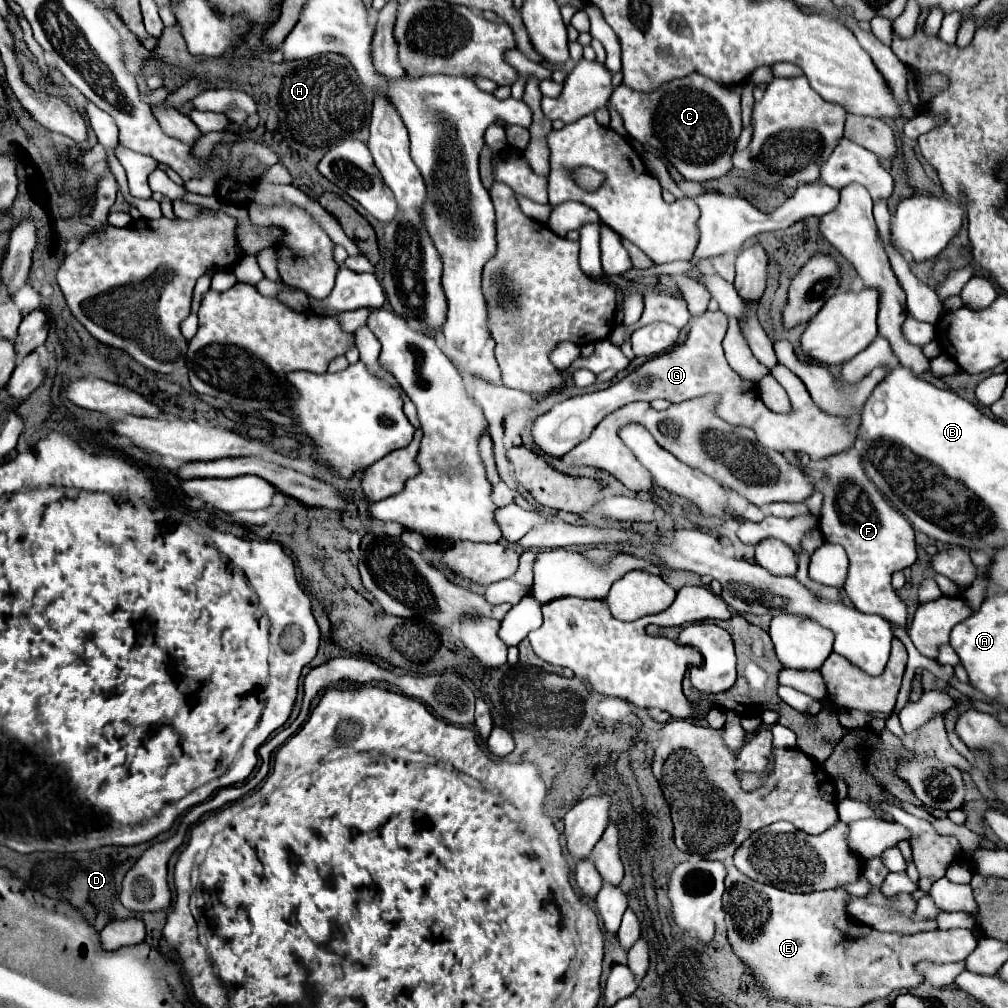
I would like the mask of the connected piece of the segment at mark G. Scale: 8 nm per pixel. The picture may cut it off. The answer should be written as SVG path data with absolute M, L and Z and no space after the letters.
M703 312L701 316L693 316L689 322L691 330L687 334L687 340L669 352L655 356L647 360L643 366L633 370L629 376L625 376L621 382L593 392L569 398L561 404L555 404L547 414L539 416L533 422L533 442L541 452L563 456L571 448L575 448L579 442L587 440L593 432L593 428L611 412L623 408L625 404L645 400L651 402L655 398L663 398L669 402L685 402L697 396L705 394L719 394L721 402L717 408L717 414L727 420L733 426L745 426L751 428L757 434L757 440L775 452L807 452L811 460L823 460L833 454L847 452L851 448L845 448L845 436L843 436L843 422L845 418L835 418L825 414L815 402L813 402L805 384L799 376L795 376L789 368L777 364L771 370L771 376L787 390L792 405L791 414L775 414L771 412L759 398L759 388L739 378L735 370L725 360L721 342L727 332L727 316L717 312Z

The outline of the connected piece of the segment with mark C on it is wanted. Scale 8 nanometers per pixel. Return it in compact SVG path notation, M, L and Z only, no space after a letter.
M689 74L685 78L665 82L659 90L649 94L635 92L625 88L625 84L619 84L611 94L609 104L621 114L623 126L631 138L639 140L643 146L665 152L665 158L685 180L705 182L721 178L733 168L731 156L741 134L741 90L741 84L721 84L701 74Z

